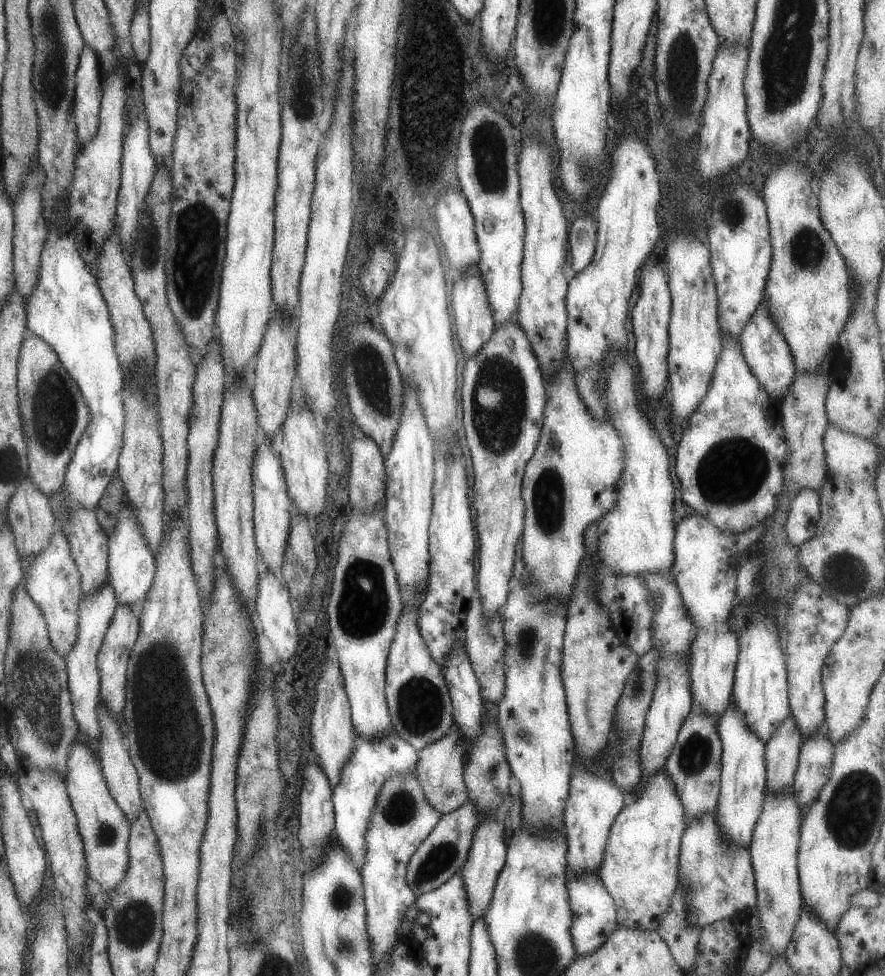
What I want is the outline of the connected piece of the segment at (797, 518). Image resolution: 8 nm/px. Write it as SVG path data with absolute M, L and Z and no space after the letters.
M799 489L788 506L784 531L790 545L799 546L813 536L820 515L820 498L813 489Z

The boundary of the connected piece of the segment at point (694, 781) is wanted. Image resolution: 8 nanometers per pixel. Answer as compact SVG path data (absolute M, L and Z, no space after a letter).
M691 706L687 718L678 730L676 741L664 764L684 810L685 828L696 817L713 811L720 787L721 740L715 723L698 707Z

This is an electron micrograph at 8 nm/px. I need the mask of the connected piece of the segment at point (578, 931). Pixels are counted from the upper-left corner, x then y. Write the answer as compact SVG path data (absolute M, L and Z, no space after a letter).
M566 872L566 887L568 890L568 903L572 912L572 923L569 932L572 943L578 955L589 955L597 950L617 928L616 910L613 899L598 880L597 873L593 875L575 875Z

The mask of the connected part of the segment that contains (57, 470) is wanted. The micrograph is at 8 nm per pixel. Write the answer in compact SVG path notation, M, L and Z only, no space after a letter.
M29 332L25 334L16 371L20 427L27 441L28 474L37 489L49 497L62 486L75 446L89 426L89 408L79 386L69 377L57 354L43 338Z

